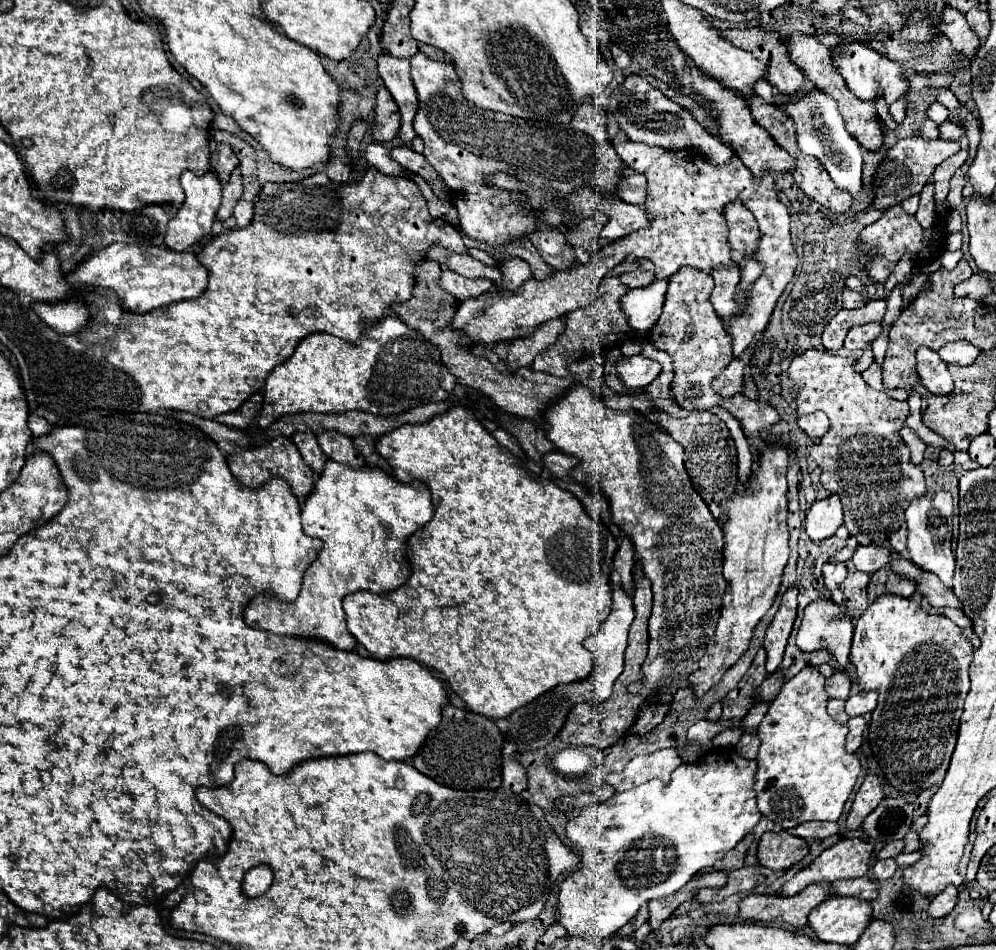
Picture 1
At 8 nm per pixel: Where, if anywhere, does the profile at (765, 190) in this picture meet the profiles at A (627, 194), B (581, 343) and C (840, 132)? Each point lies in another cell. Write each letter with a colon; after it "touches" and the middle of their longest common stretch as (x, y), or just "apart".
A: touches (645, 184)
B: touches (595, 295)
C: apart

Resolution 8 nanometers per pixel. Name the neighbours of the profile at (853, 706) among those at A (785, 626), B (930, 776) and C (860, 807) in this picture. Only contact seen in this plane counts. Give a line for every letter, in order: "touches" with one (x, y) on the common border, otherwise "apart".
A: apart
B: touches (877, 696)
C: apart

